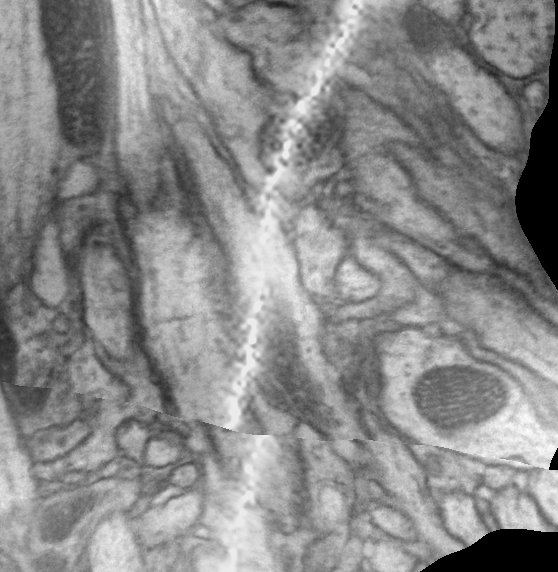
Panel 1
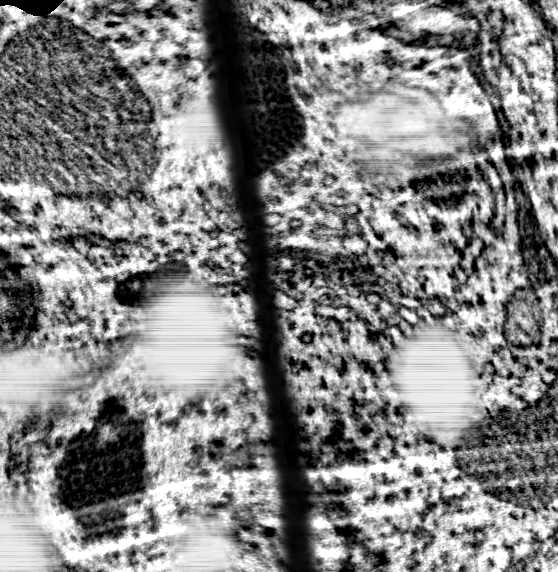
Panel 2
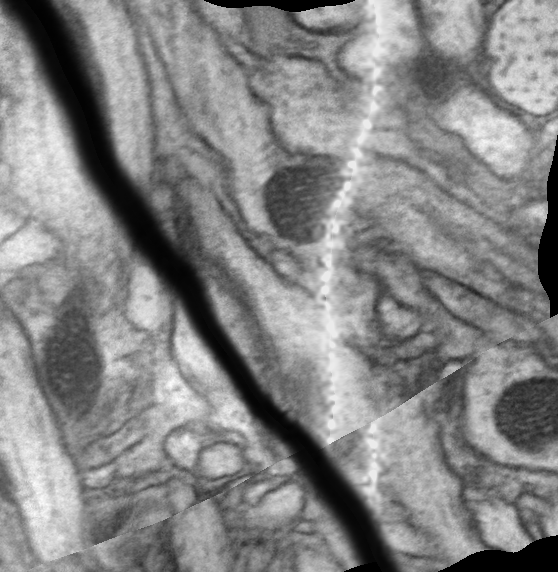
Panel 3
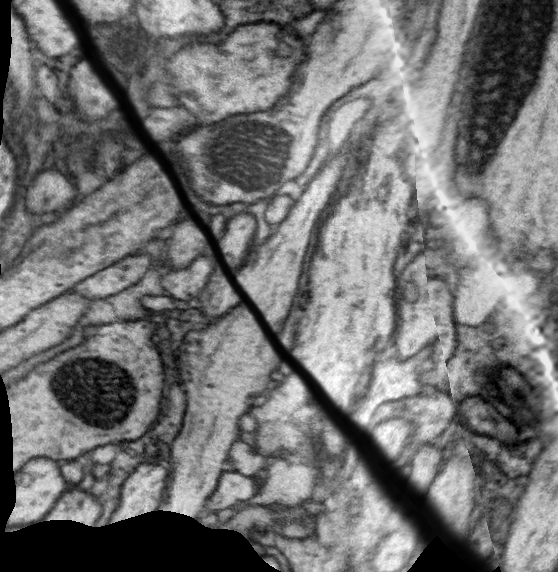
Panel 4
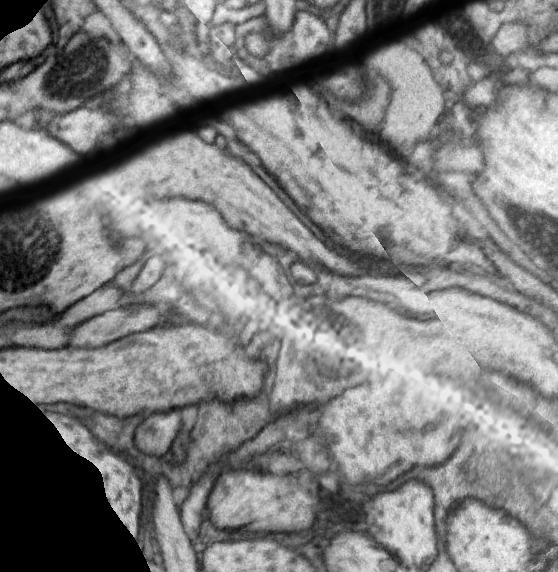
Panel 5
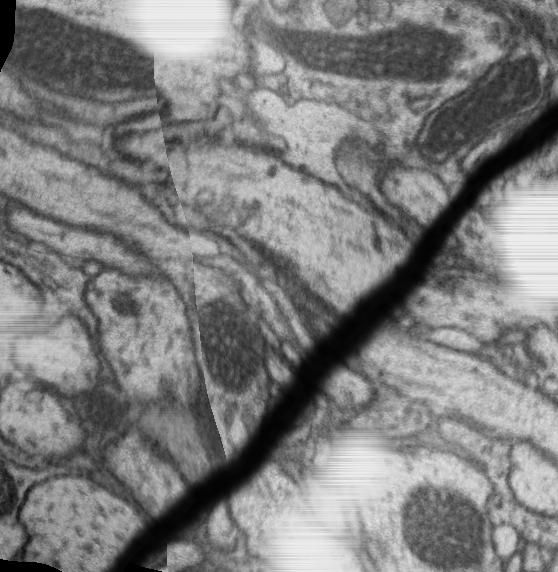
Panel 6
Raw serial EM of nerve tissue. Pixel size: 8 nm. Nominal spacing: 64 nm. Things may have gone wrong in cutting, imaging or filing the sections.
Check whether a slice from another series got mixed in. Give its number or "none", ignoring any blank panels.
2

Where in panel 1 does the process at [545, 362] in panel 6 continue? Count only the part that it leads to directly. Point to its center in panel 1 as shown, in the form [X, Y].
[386, 519]

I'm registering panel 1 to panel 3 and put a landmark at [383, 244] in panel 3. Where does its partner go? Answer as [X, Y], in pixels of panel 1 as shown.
[360, 199]

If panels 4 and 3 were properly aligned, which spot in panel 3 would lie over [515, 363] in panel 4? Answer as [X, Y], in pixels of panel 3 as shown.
[114, 377]

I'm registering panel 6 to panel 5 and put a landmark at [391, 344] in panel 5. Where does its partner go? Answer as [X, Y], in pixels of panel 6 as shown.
[176, 255]

